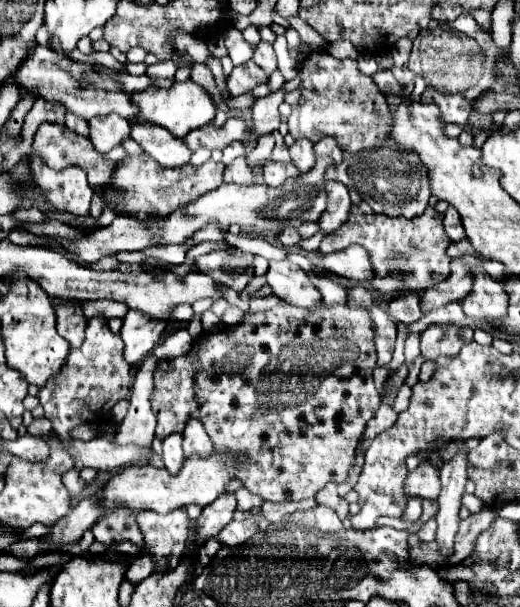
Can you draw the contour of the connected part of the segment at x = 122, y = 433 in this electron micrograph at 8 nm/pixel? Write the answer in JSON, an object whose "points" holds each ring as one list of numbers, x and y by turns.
{"points":[[147,357,137,371,135,385,131,389,131,405,125,419,115,429,117,445,141,445,149,447,155,437,155,415,149,407,149,399,153,393,153,367,157,365,155,357]]}

